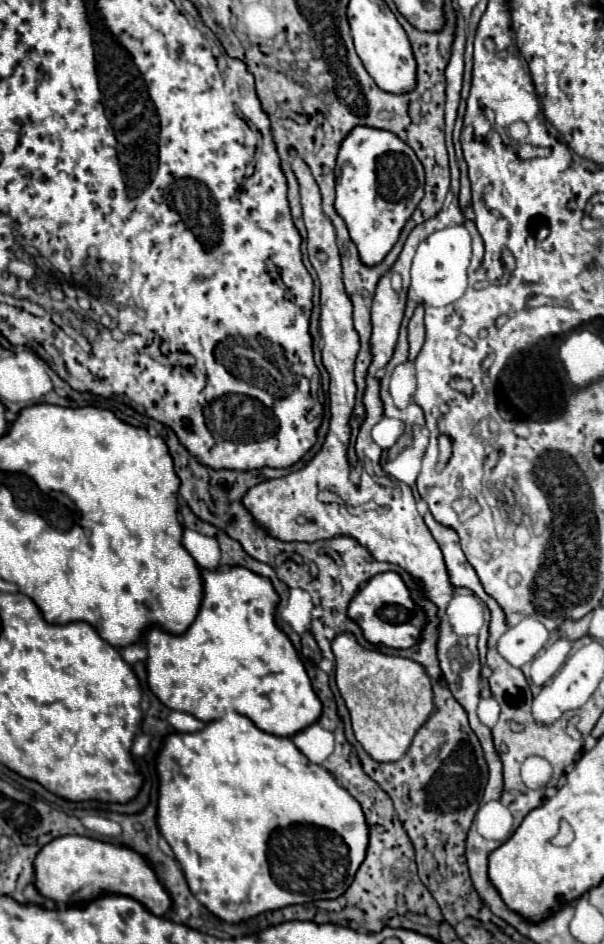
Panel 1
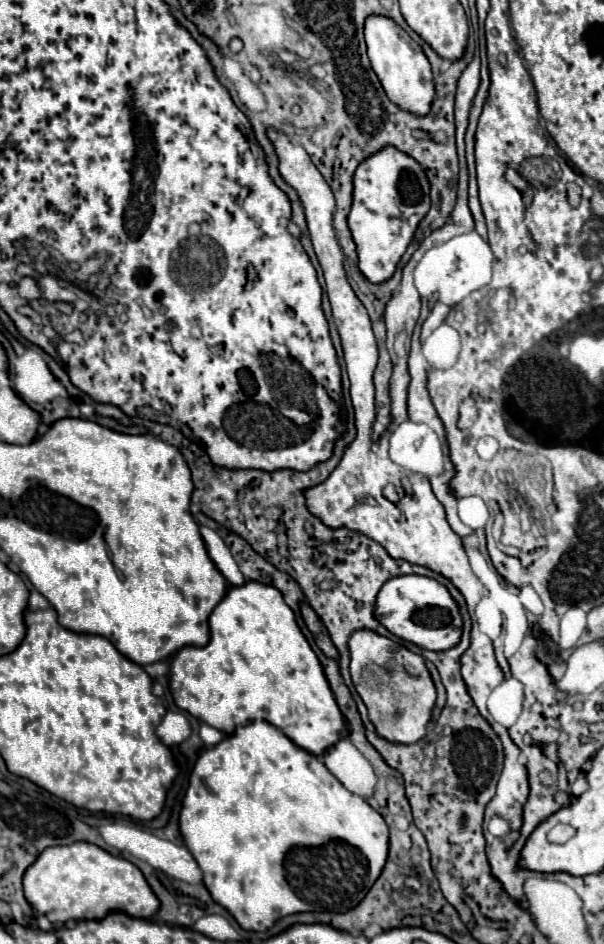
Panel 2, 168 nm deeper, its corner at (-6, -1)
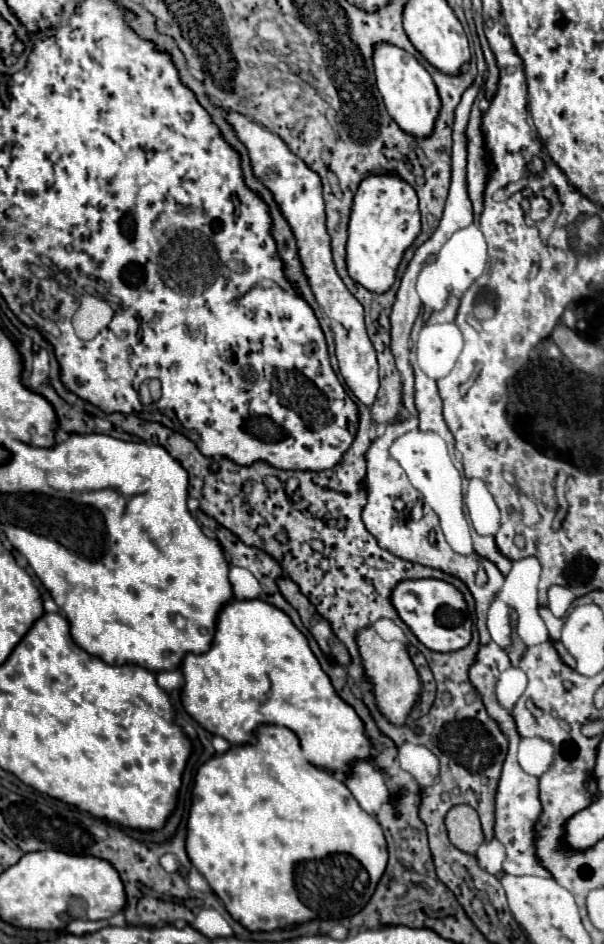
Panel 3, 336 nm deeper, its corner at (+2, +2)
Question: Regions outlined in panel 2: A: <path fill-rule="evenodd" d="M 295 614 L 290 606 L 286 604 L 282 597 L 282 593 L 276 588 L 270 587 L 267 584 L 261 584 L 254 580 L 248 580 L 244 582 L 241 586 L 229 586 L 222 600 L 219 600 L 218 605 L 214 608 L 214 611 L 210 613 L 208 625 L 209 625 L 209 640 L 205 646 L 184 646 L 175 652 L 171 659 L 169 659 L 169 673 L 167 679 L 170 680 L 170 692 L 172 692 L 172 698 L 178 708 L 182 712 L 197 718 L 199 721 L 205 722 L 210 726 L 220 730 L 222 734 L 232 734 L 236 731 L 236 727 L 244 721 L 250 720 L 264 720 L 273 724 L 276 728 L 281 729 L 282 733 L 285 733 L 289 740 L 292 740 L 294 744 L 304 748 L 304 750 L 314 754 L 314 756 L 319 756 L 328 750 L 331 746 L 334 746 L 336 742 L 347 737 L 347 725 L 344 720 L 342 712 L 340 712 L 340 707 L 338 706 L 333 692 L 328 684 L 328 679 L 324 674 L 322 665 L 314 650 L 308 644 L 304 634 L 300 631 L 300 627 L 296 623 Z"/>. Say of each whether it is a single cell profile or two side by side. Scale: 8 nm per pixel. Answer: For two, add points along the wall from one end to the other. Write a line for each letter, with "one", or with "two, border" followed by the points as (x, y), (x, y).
A: one

